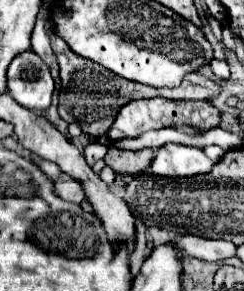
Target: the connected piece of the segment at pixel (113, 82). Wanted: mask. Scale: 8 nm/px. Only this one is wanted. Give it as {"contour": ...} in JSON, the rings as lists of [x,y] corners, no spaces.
{"contour":[[[46,17],[46,31],[50,35],[52,41],[52,49],[56,53],[58,65],[60,65],[60,77],[62,77],[62,89],[60,89],[60,105],[58,105],[58,113],[66,123],[78,123],[82,127],[82,131],[90,137],[98,137],[104,135],[110,125],[114,123],[118,111],[124,107],[124,103],[132,101],[132,99],[142,99],[142,97],[163,97],[166,99],[210,99],[220,91],[220,81],[218,79],[206,79],[200,73],[190,73],[188,79],[182,81],[182,85],[176,88],[155,88],[140,85],[140,83],[132,83],[128,79],[122,79],[118,75],[114,75],[112,71],[108,71],[106,67],[82,59],[80,55],[74,55],[74,51],[70,51],[70,47],[66,47],[66,43],[62,41],[60,35],[56,35],[54,31],[54,23],[50,23],[50,17]]]}

